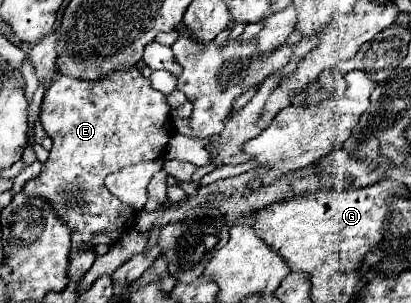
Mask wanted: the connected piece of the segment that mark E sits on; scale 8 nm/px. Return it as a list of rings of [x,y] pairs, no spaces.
[[[139,69],[113,73],[97,83],[57,75],[45,91],[41,125],[53,139],[53,149],[43,163],[41,173],[25,183],[23,193],[27,197],[47,199],[55,209],[55,215],[69,227],[73,247],[67,277],[79,281],[97,255],[95,251],[77,251],[77,245],[113,245],[135,225],[135,213],[107,191],[105,177],[123,167],[155,161],[165,155],[165,147],[175,133],[171,109],[167,107],[163,93],[155,91],[151,81],[145,79]]]

